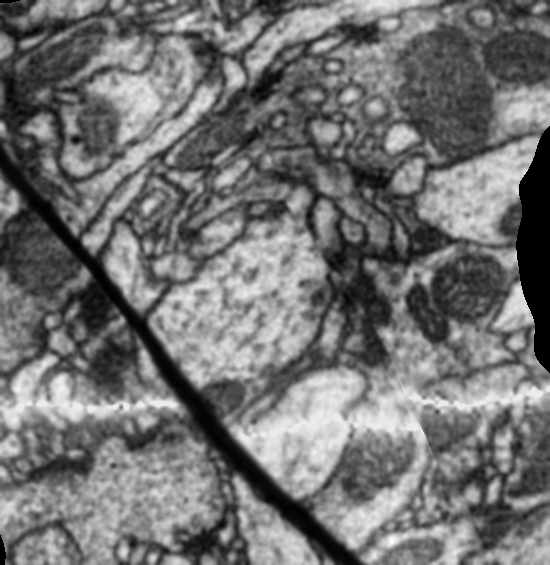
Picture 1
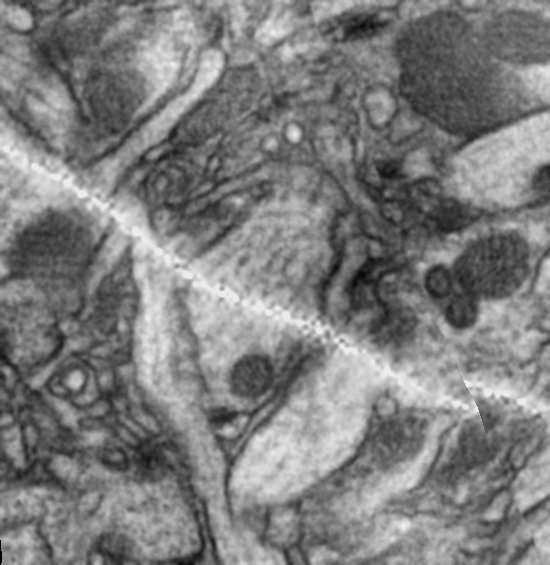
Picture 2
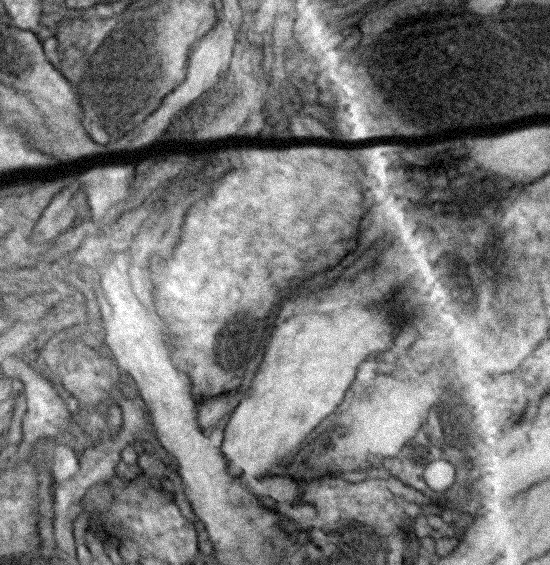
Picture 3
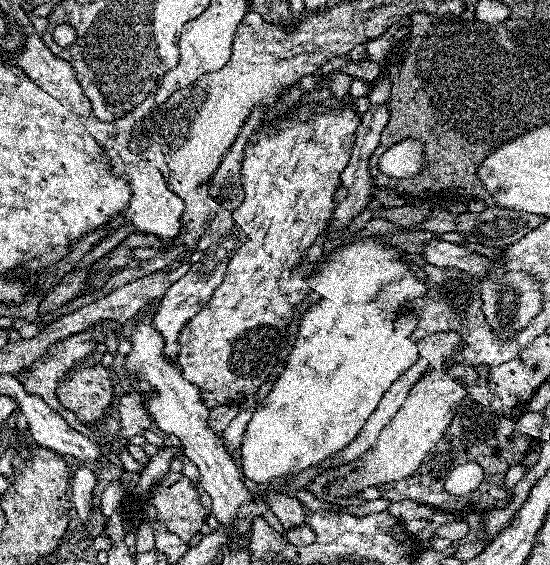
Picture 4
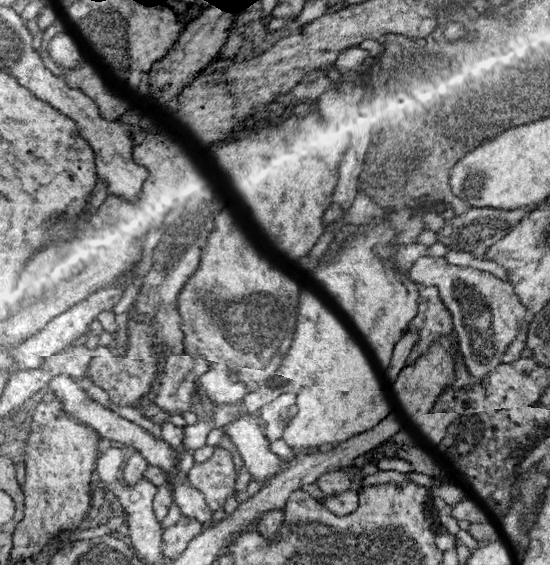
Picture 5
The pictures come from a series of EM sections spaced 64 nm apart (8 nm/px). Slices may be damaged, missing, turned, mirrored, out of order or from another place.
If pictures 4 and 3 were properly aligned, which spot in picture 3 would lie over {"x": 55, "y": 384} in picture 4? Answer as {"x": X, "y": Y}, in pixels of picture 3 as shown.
{"x": 64, "y": 369}

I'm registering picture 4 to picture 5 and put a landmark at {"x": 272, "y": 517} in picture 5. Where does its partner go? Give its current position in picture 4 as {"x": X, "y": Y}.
{"x": 235, "y": 544}

